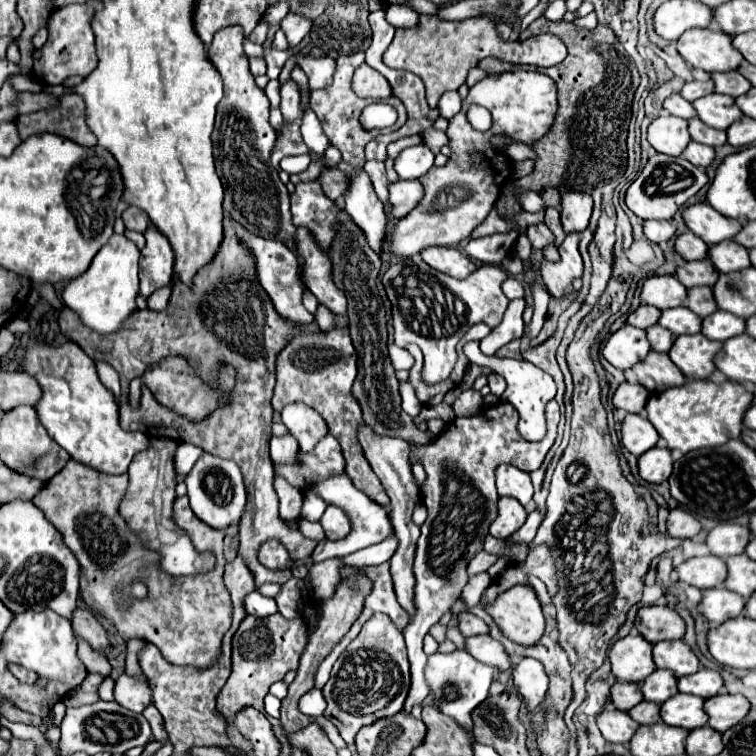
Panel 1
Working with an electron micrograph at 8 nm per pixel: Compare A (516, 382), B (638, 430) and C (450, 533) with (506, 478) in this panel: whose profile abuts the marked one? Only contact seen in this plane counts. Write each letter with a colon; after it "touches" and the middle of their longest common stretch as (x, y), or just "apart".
A: apart
B: apart
C: touches (506, 463)

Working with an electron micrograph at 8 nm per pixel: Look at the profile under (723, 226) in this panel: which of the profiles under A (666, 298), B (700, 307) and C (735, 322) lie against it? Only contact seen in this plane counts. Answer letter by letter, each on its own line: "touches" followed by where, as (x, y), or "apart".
A: apart
B: apart
C: apart

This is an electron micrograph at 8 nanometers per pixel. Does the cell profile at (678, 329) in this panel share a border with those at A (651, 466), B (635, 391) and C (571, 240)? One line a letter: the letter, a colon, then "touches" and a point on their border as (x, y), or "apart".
A: apart
B: apart
C: apart

